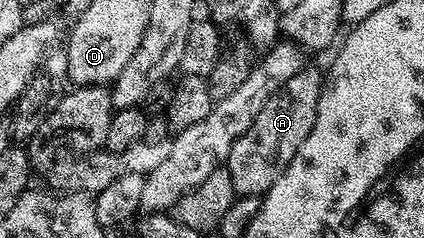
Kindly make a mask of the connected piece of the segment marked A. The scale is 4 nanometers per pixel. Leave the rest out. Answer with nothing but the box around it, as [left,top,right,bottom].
[227,65,325,196]

